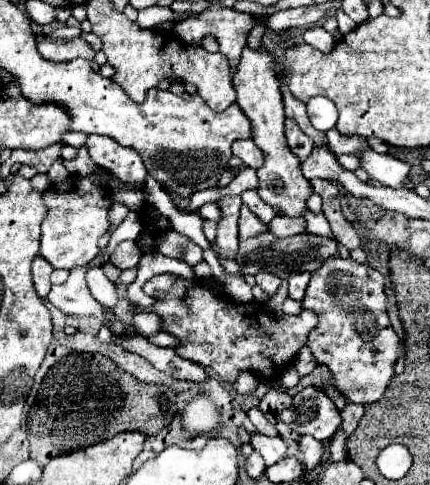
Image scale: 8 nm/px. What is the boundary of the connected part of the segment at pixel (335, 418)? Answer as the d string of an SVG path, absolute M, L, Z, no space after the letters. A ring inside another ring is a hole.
M307 387L293 397L289 409L281 411L279 419L299 435L311 435L319 441L329 441L341 419L333 401L315 387Z

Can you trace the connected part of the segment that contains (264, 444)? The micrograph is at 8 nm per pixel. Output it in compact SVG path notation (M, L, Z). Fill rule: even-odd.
M251 435L251 445L255 451L259 451L265 459L265 465L271 467L277 461L281 461L287 455L287 443L281 437L265 437L265 435Z

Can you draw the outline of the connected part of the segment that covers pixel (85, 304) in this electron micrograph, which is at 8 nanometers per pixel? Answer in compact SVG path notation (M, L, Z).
M87 265L71 271L69 279L63 285L53 285L47 295L47 301L67 315L89 315L107 323L107 315L103 307L87 291L85 271Z

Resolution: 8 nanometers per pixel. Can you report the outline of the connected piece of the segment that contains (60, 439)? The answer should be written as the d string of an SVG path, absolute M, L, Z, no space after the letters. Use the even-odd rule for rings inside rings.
M55 331L47 355L35 375L35 401L27 415L31 459L45 465L51 457L83 449L121 431L157 435L177 413L175 391L163 385L149 385L117 367L101 353L75 353L73 335Z

